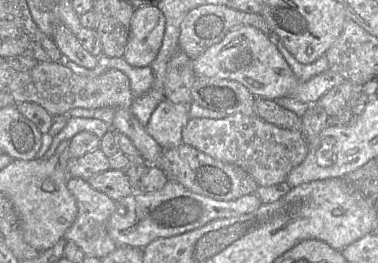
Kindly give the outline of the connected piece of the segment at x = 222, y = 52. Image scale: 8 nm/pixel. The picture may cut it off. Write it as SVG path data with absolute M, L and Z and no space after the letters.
M253 26L232 29L222 41L210 46L197 58L192 59L191 66L196 76L237 81L258 98L276 100L289 97L307 104L316 103L326 92L345 81L344 77L330 69L308 81L299 81L273 43L271 35Z

